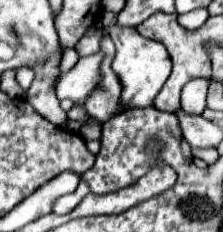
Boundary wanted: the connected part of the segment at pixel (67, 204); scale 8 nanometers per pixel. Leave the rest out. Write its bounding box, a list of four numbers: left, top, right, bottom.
[54,180,90,214]

